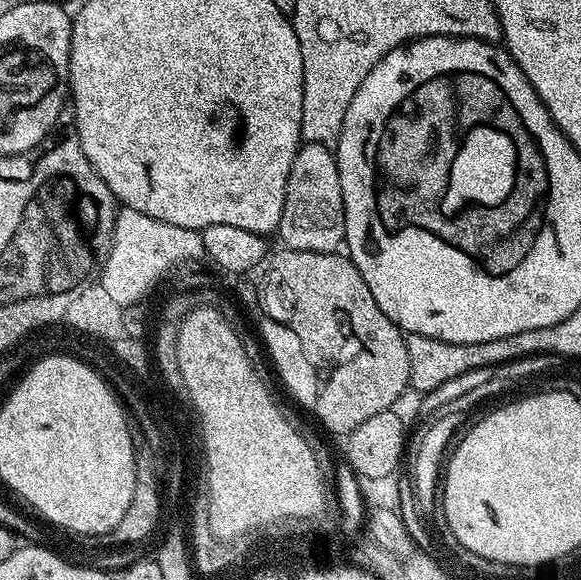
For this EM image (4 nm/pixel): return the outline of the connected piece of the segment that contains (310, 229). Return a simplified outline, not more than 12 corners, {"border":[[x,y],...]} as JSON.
{"border":[[301,144],[290,167],[280,245],[344,245],[336,154]]}

